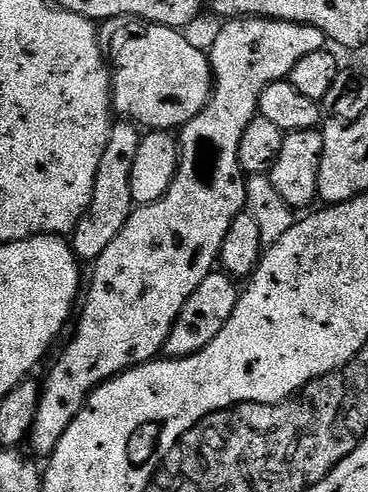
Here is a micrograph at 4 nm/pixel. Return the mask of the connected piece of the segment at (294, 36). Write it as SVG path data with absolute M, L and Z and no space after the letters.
M230 18L223 24L226 25L214 36L214 45L208 48L210 70L214 74L214 89L210 92L210 100L206 103L206 108L200 110L200 114L196 114L196 118L192 118L192 122L188 122L183 126L176 136L178 141L178 173L172 178L172 182L168 186L164 198L160 198L151 204L143 204L135 207L127 215L126 221L124 222L124 230L120 230L120 234L116 234L112 238L112 242L108 242L108 246L104 246L104 250L100 253L98 259L93 261L92 268L94 268L94 277L91 280L89 277L88 287L85 289L84 299L81 301L80 311L77 313L76 323L73 325L73 328L75 327L74 337L67 342L66 349L59 354L58 361L51 366L50 373L46 376L46 384L44 380L44 383L41 385L42 397L36 410L36 422L28 437L29 447L34 447L35 453L33 452L33 455L35 457L42 456L42 458L48 458L54 453L54 447L58 445L60 438L64 438L64 430L68 430L68 426L72 426L76 414L80 414L80 410L86 407L86 400L103 382L111 380L114 376L120 375L121 372L127 372L128 369L134 368L138 364L147 364L149 360L155 359L165 349L168 334L172 330L172 326L176 322L176 318L180 314L184 302L188 302L188 298L192 298L196 286L200 286L200 282L204 282L204 278L208 278L208 274L215 271L216 265L219 263L224 236L228 233L228 228L232 226L233 220L244 212L246 206L245 190L248 176L240 166L240 138L244 138L244 130L248 130L248 122L252 122L252 118L258 115L260 94L264 94L264 90L272 82L287 79L292 70L292 66L296 66L296 62L300 62L300 58L304 58L304 54L323 51L328 44L326 36L320 30L316 30L307 24L293 24L287 20Z

